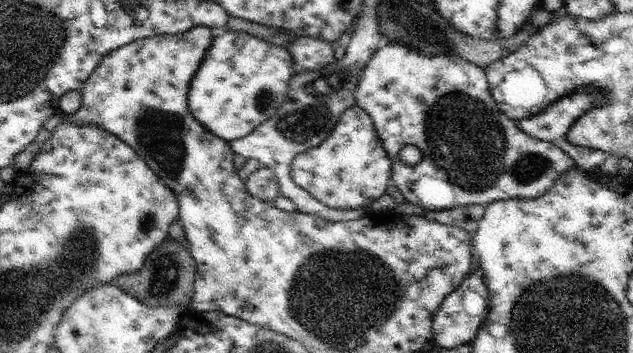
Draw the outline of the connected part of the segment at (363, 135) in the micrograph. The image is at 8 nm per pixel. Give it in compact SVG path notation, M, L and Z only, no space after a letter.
M358 105L342 114L330 136L322 144L300 153L291 162L292 180L316 200L340 210L368 208L388 188L392 176L391 160L381 143L372 117Z

